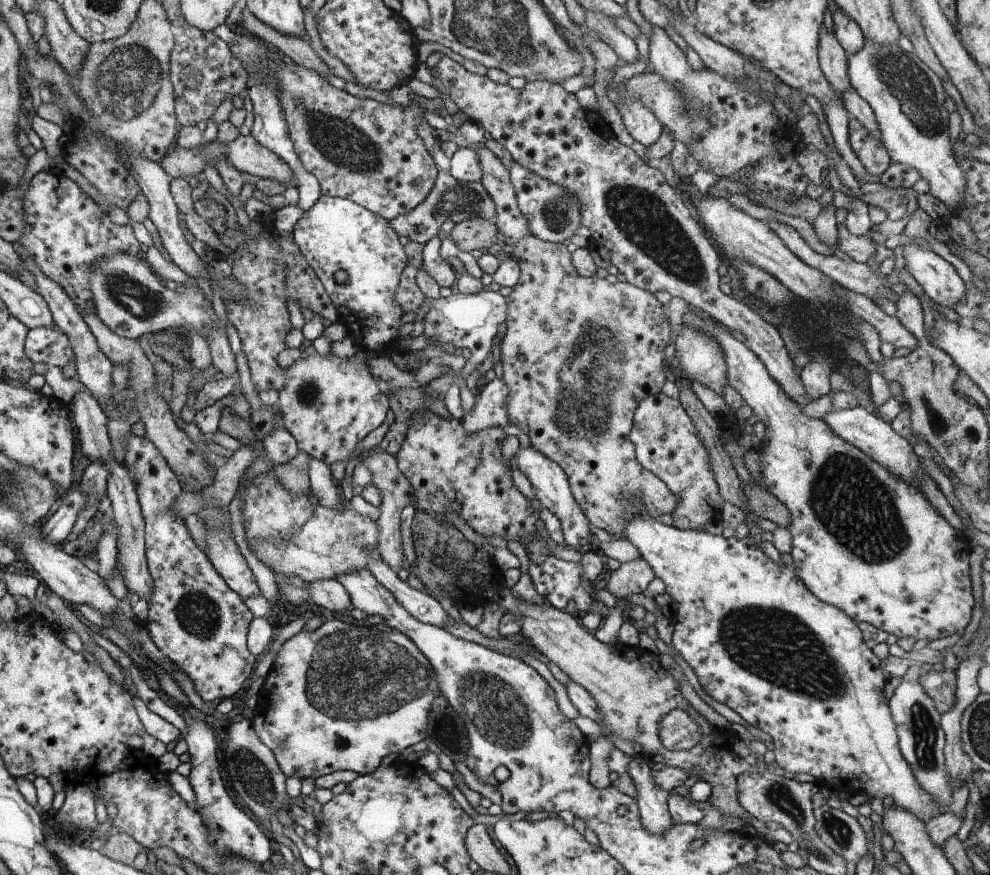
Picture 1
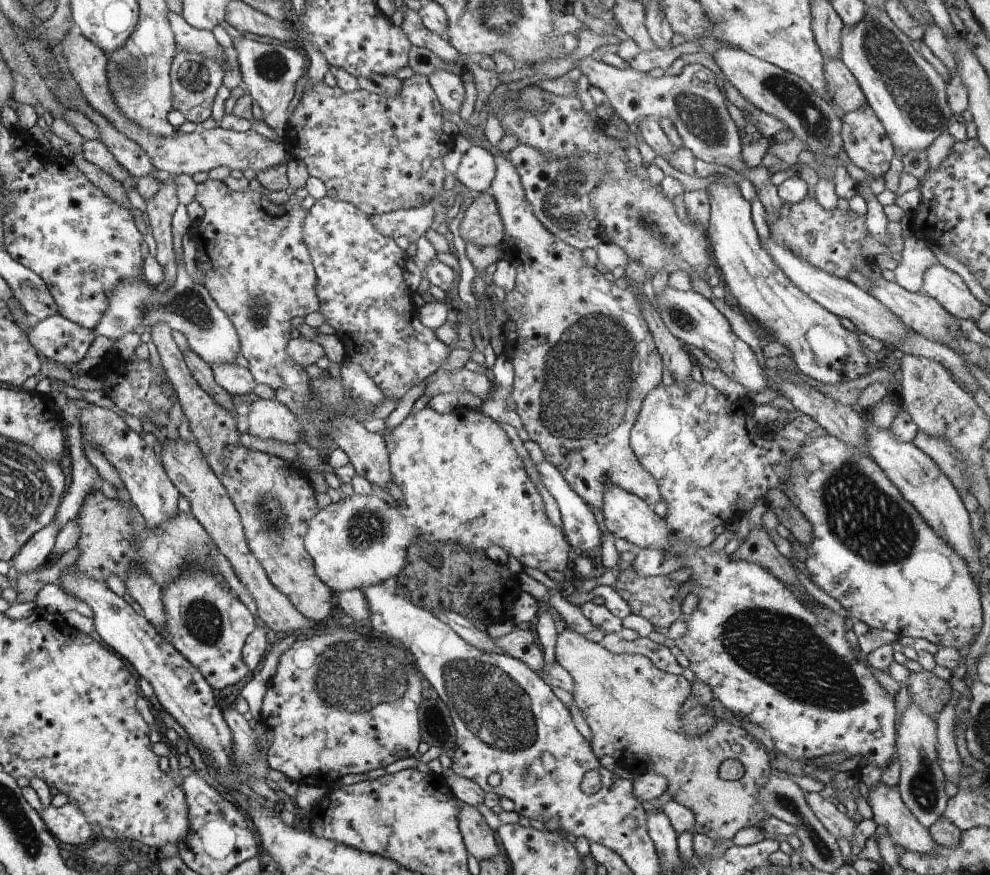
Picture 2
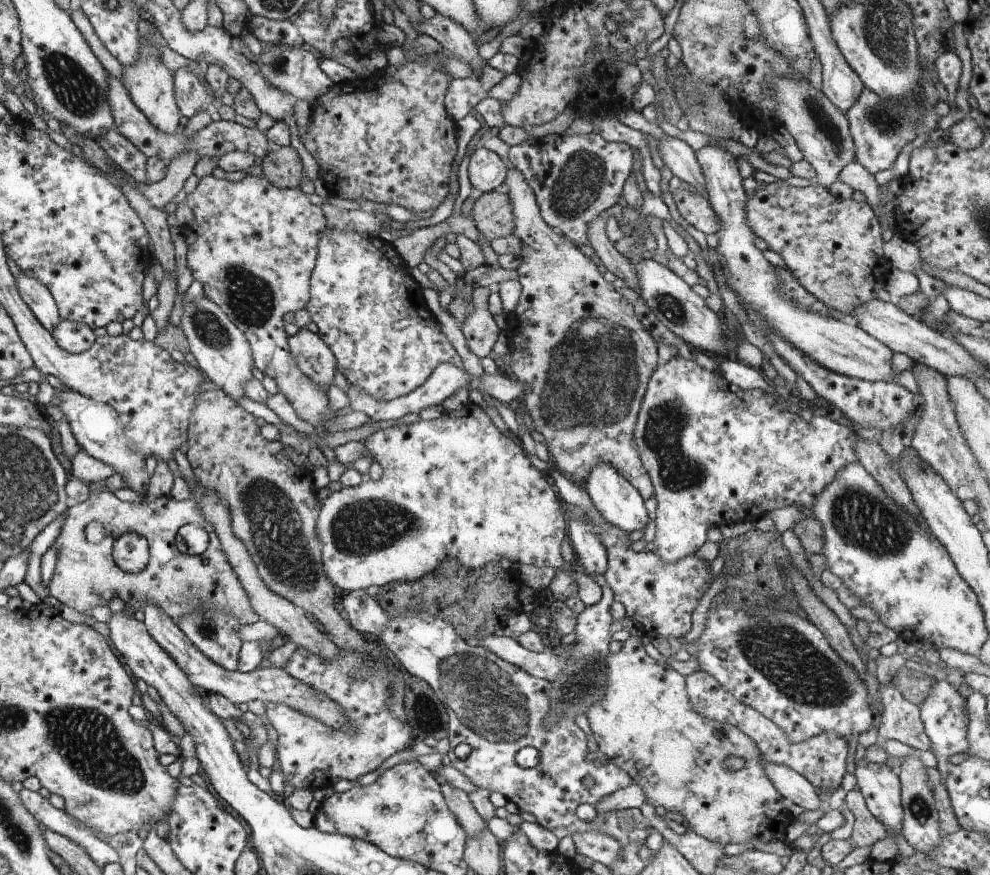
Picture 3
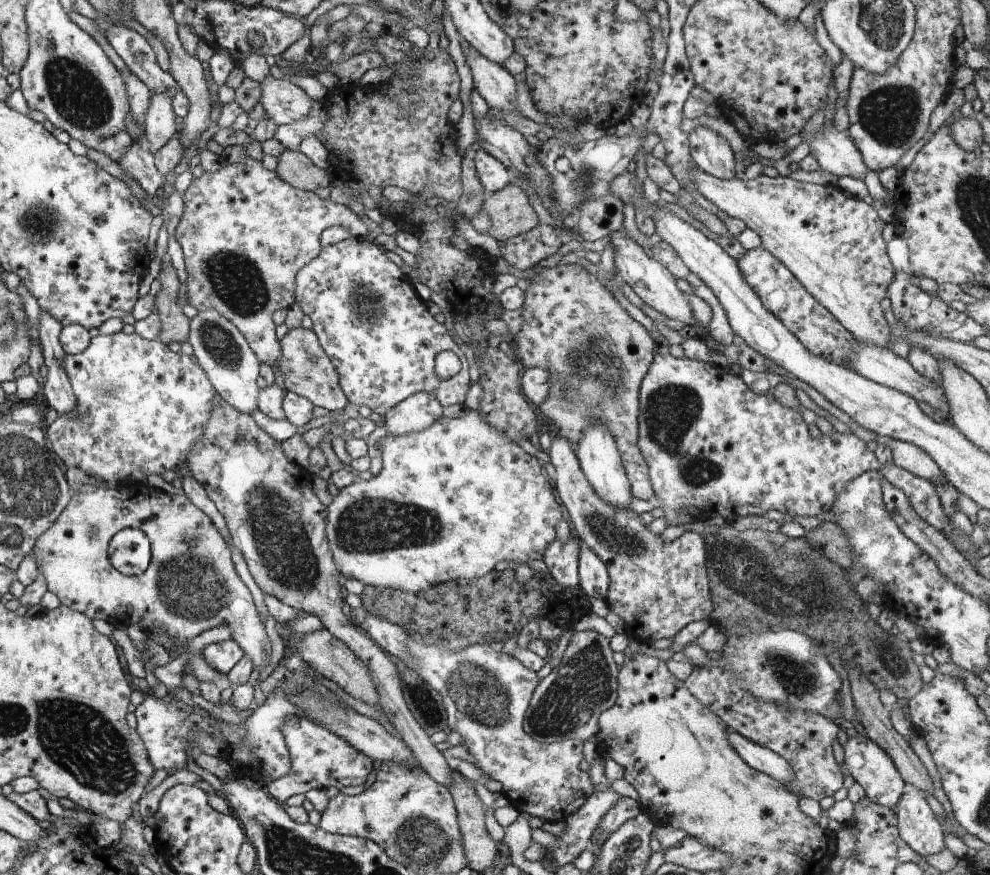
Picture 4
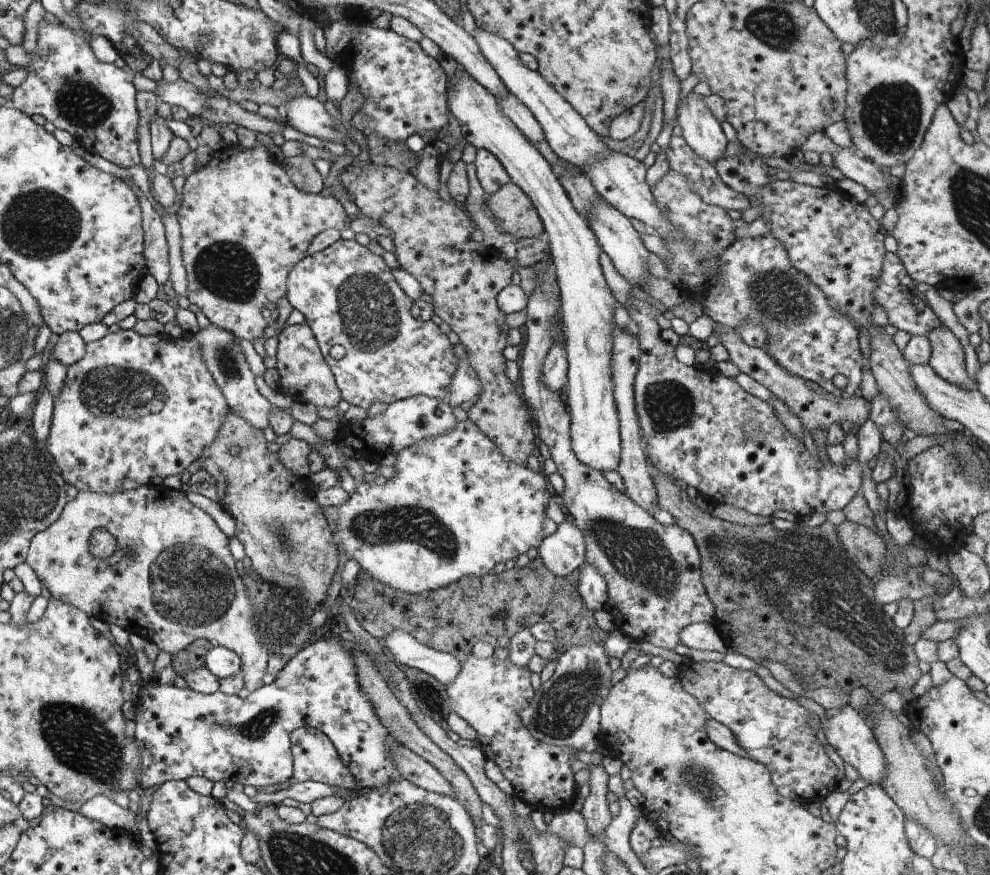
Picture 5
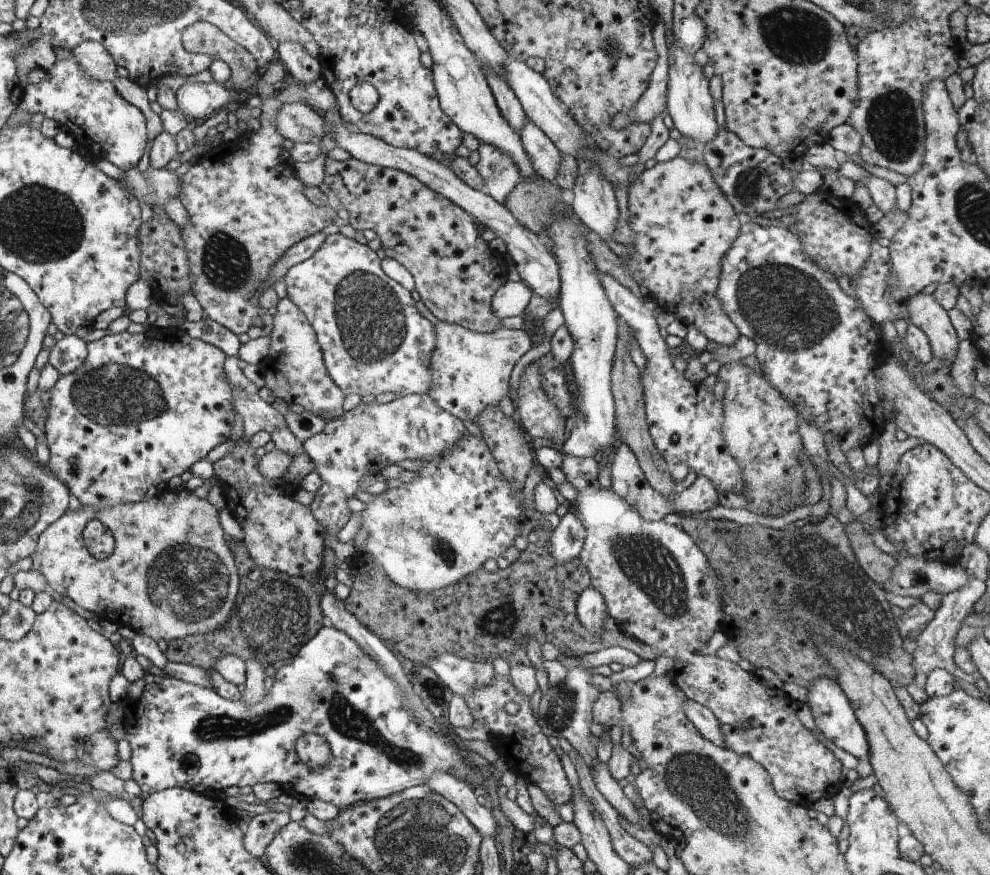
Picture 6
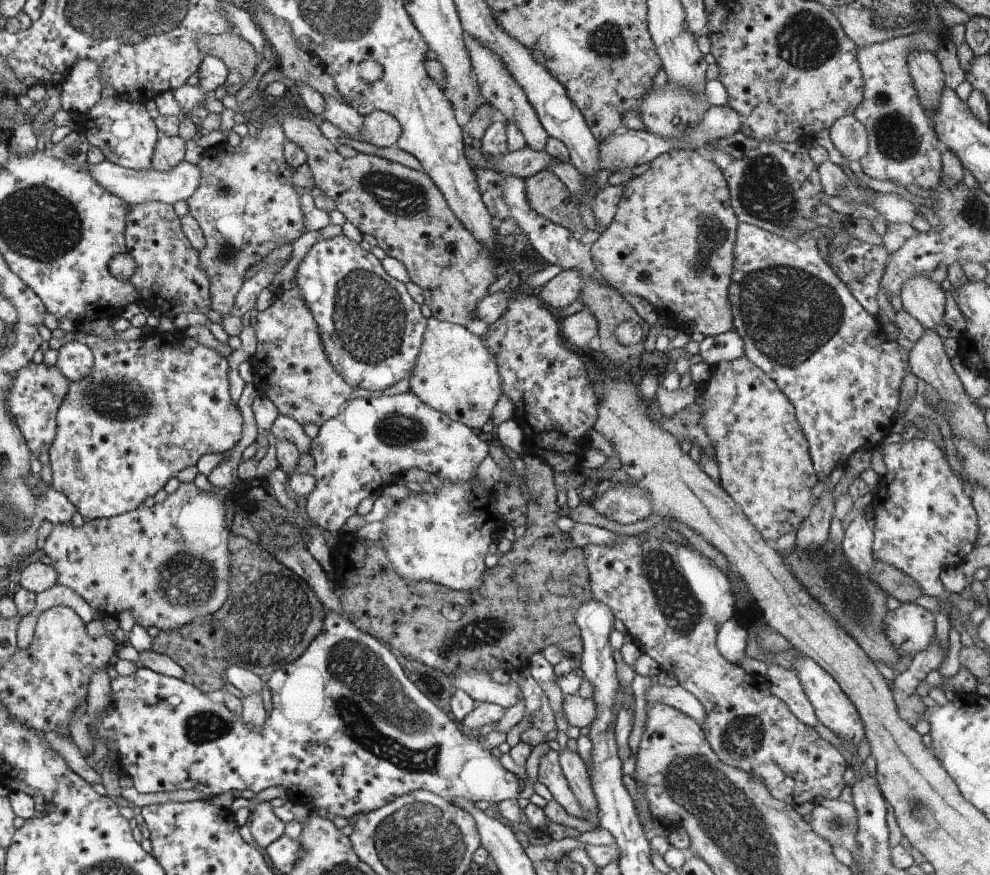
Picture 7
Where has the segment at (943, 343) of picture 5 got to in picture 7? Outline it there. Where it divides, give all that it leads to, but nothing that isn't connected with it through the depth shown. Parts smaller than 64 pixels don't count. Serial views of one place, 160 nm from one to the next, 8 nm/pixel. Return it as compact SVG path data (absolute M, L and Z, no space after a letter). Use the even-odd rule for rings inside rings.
M916 274L914 278L908 278L904 284L902 284L902 290L900 298L902 298L902 305L904 310L914 316L916 320L919 320L920 324L925 330L936 330L936 326L943 326L945 315L946 294L942 290L941 284L936 284L931 276L922 276L922 274Z

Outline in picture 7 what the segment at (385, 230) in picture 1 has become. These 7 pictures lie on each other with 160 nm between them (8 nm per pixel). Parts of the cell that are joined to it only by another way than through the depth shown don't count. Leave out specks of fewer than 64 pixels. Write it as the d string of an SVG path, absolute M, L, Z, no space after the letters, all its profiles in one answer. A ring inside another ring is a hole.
M343 234L334 236L334 238L324 238L318 241L302 259L302 262L298 265L298 268L296 268L294 282L296 283L296 288L298 288L300 298L302 298L308 310L310 310L310 314L312 314L318 326L320 340L322 340L324 350L329 358L330 364L332 364L332 367L336 370L336 374L338 374L340 378L344 378L344 382L348 382L352 388L362 388L370 391L385 391L407 376L412 376L414 366L416 366L416 358L418 358L420 348L422 348L424 333L427 328L427 319L421 314L421 306L408 294L406 286L402 282L398 282L398 280L393 280L382 267L382 262L378 260L372 252L364 250L359 243L350 240L350 238L347 238Z

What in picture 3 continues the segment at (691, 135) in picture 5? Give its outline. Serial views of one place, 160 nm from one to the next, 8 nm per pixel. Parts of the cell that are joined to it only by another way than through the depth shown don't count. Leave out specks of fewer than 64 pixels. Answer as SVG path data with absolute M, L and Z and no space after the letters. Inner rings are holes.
M706 145L694 149L697 161L705 174L711 207L719 216L721 229L718 232L720 243L716 247L721 258L722 271L728 286L736 292L740 302L754 309L759 317L764 317L771 329L787 343L801 350L812 362L824 369L867 381L892 381L897 383L899 374L892 373L893 352L882 341L868 334L855 321L835 320L802 308L789 299L784 299L777 286L779 280L762 251L754 245L755 234L748 226L745 200L738 163L734 155L722 147Z

